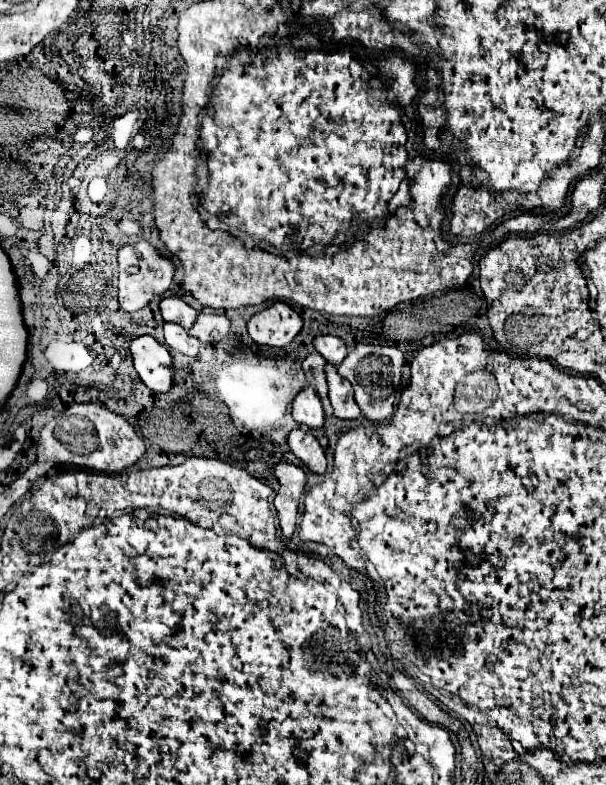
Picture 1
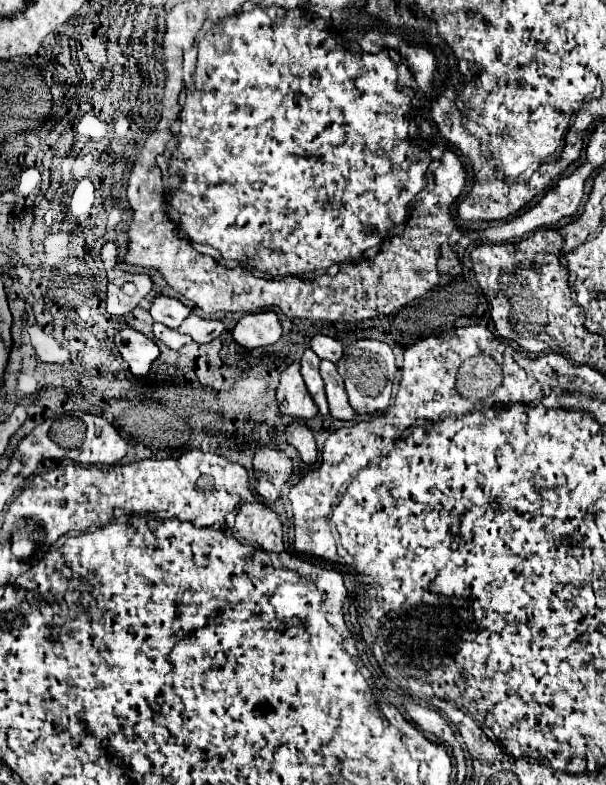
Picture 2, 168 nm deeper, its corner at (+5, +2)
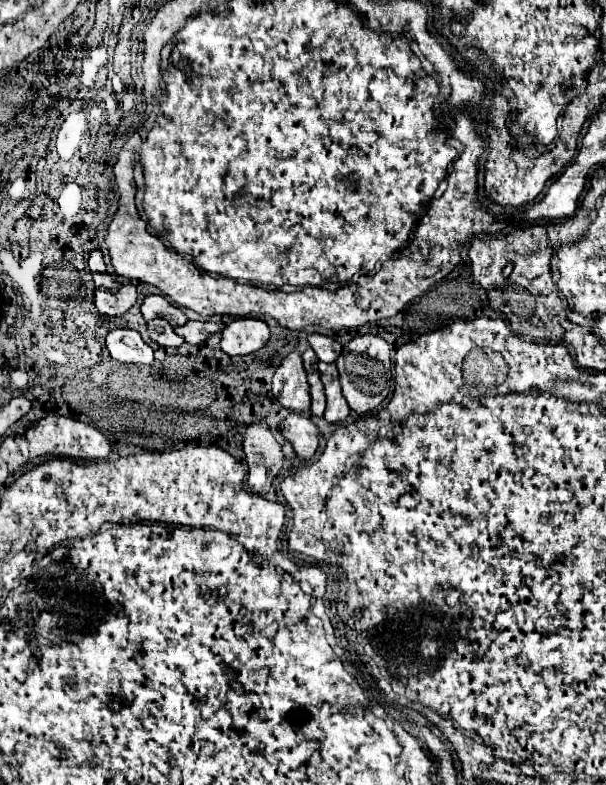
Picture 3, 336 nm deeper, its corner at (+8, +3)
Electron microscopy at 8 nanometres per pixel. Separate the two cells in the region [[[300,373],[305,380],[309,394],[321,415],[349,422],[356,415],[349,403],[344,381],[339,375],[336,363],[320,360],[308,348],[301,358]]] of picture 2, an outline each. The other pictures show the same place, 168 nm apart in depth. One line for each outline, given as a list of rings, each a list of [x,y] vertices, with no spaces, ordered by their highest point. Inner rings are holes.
[[[308,348],[304,351],[300,364],[301,376],[305,380],[306,387],[309,390],[309,394],[311,394],[313,402],[318,407],[318,412],[328,417],[328,401],[324,381],[320,375],[319,357],[317,357],[317,354],[311,348]]]
[[[320,360],[320,375],[323,378],[328,401],[328,417],[340,422],[349,422],[356,415],[349,403],[344,381],[339,375],[336,363]]]

